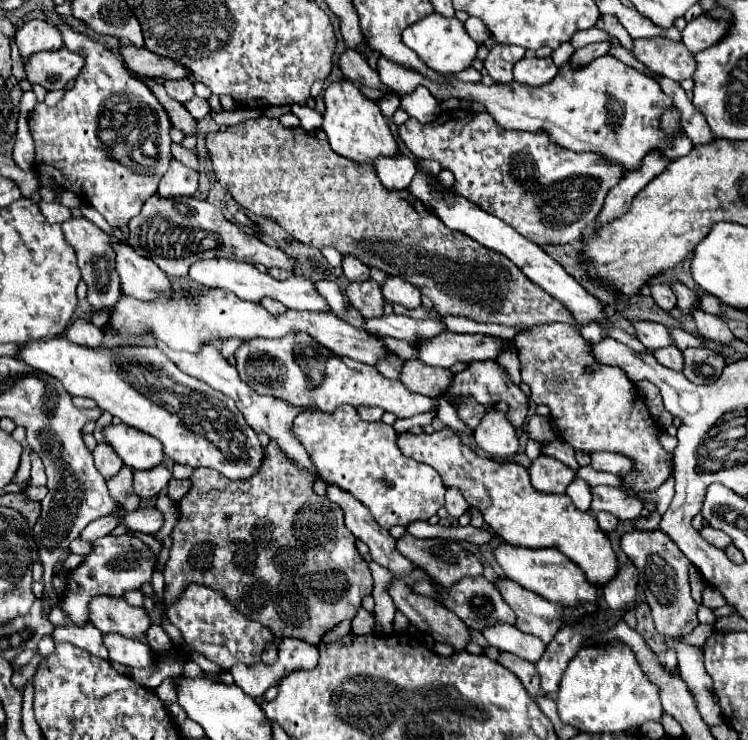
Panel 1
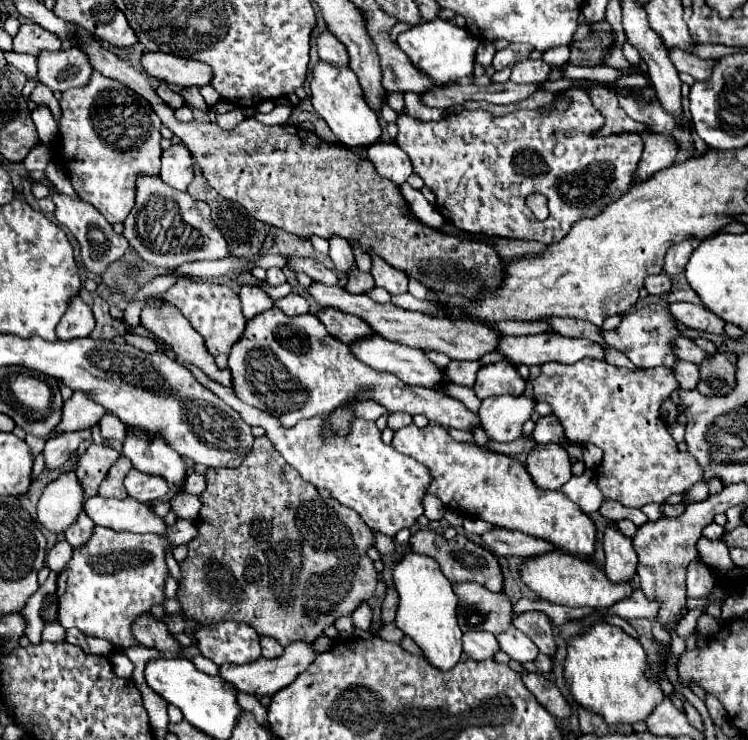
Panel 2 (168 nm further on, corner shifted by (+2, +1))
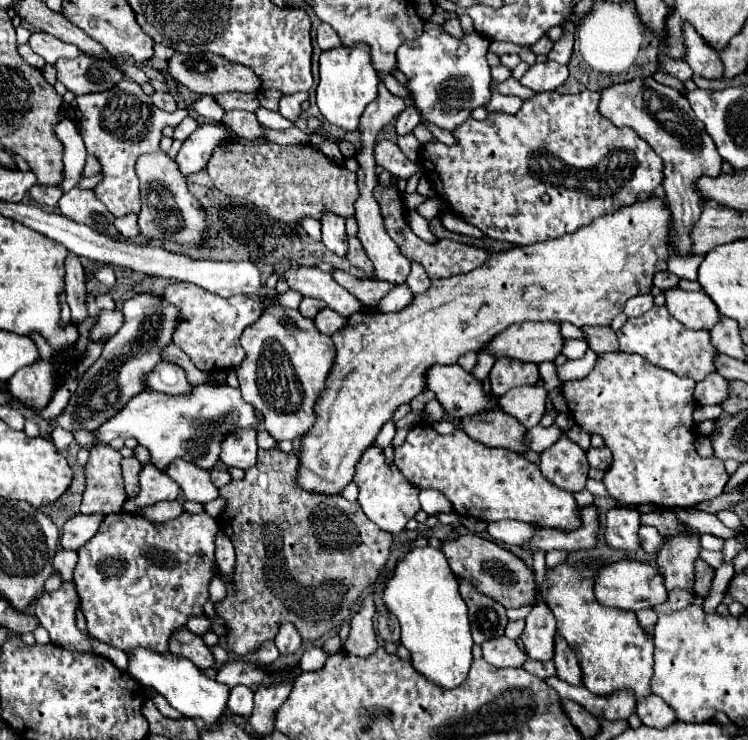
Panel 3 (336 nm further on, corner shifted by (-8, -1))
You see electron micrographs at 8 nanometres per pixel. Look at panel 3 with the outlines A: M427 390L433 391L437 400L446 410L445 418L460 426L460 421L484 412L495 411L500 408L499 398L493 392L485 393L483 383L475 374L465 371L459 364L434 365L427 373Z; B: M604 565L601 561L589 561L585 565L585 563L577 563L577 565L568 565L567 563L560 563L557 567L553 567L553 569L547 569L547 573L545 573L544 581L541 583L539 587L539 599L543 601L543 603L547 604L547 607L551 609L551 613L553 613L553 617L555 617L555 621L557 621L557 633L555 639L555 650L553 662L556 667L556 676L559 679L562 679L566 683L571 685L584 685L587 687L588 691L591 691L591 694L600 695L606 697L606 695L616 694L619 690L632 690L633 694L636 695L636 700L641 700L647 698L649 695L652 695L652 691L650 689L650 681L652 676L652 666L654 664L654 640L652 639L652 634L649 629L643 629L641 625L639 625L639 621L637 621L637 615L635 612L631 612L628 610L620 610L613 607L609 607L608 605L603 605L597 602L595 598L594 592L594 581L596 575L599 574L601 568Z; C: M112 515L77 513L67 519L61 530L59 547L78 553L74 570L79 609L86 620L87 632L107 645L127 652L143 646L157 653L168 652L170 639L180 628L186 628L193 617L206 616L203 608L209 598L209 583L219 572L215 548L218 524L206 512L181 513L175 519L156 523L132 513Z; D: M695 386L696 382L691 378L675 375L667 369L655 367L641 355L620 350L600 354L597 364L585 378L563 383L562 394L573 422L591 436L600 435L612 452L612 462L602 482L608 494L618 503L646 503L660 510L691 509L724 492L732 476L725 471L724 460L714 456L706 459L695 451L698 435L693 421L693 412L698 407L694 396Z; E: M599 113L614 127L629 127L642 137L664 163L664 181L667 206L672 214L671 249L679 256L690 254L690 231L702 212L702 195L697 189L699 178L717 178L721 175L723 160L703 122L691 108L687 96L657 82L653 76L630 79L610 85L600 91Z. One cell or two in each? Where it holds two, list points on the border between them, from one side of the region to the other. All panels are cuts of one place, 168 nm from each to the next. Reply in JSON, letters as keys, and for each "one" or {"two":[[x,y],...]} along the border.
{"A":"one","B":{"two":[[558,636],[574,652],[580,666],[582,684]]},"C":{"two":[[106,516],[94,534],[77,550]]},"D":"one","E":"one"}

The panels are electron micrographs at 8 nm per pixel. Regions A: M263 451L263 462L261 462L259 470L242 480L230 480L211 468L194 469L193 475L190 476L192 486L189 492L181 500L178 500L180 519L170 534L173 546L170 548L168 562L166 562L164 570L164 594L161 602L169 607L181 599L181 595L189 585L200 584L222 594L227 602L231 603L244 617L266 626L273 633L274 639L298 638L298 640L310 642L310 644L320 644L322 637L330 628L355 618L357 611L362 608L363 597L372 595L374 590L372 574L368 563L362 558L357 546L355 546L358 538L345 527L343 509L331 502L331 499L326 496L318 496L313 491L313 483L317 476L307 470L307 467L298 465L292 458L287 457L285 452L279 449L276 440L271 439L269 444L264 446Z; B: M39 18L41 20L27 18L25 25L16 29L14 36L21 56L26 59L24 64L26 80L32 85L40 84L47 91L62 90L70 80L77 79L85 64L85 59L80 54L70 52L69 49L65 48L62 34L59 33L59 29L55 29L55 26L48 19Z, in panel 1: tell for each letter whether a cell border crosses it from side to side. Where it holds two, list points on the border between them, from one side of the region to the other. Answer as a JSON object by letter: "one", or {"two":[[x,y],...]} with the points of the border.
{"A":"one","B":{"two":[[63,46],[55,50],[43,50],[33,53],[26,59]]}}

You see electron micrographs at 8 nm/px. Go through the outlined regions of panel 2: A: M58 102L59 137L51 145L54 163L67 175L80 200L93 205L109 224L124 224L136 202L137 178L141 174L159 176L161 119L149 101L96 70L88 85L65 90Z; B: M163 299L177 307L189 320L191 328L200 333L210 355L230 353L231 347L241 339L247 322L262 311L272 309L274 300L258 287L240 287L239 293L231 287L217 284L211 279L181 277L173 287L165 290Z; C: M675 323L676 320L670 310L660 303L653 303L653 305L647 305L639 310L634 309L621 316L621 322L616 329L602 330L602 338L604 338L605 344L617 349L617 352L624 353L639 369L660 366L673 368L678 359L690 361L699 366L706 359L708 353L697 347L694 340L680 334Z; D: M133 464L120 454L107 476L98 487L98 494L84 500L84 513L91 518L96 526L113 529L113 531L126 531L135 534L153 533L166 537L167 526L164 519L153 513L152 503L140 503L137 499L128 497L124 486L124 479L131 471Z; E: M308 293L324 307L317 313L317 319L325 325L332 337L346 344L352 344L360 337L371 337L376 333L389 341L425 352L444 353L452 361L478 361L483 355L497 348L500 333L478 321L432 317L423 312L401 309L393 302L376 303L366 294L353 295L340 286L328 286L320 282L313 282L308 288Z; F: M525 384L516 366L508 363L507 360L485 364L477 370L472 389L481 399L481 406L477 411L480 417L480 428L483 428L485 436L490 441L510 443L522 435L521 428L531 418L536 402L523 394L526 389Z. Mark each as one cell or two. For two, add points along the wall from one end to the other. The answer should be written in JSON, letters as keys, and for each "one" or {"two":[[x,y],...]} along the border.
{"A":"one","B":{"two":[[238,293],[242,316],[248,321]]},"C":{"two":[[680,334],[671,343],[672,352],[678,358]]},"D":{"two":[[97,494],[105,497],[127,497]]},"E":{"two":[[324,308],[333,307],[344,312],[350,312],[361,318],[375,332]]},"F":{"two":[[522,394],[518,396],[494,394],[486,396],[481,400]]}}

